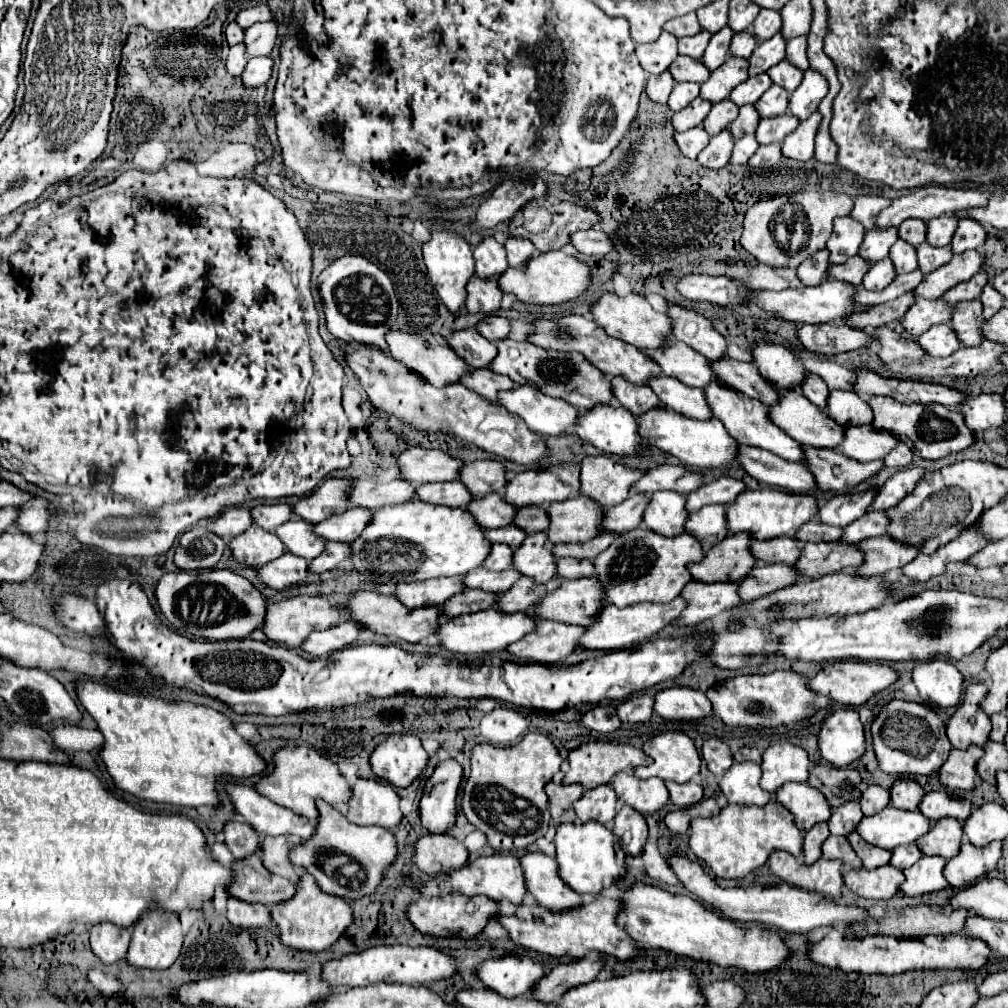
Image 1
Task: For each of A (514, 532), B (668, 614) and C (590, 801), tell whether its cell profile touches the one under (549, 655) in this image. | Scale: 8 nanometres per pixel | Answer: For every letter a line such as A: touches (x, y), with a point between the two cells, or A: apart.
A: apart
B: touches (581, 638)
C: apart

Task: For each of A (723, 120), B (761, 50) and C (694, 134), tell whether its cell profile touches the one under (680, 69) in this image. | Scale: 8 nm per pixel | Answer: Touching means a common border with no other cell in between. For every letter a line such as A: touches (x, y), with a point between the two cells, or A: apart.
A: apart
B: apart
C: apart

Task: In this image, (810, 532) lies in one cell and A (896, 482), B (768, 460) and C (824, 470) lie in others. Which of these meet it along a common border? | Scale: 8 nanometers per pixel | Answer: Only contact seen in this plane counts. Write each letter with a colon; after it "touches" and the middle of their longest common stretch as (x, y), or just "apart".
A: apart
B: apart
C: apart

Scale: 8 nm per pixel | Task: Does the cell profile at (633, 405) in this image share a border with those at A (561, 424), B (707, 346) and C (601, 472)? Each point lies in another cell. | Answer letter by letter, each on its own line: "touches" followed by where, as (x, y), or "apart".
A: apart
B: apart
C: apart

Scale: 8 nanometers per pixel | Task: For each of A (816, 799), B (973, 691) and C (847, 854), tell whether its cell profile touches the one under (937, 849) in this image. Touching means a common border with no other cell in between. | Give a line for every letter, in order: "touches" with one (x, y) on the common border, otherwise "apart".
A: apart
B: apart
C: apart

